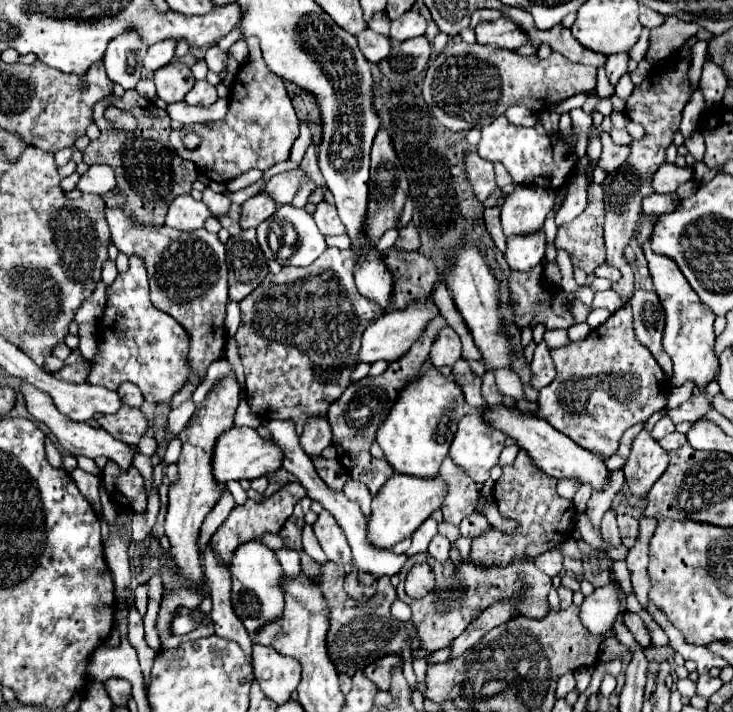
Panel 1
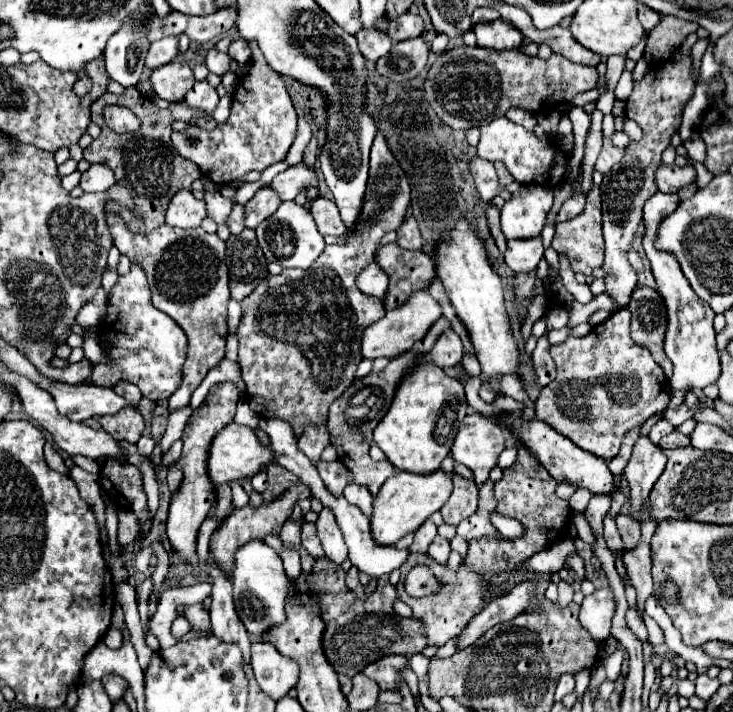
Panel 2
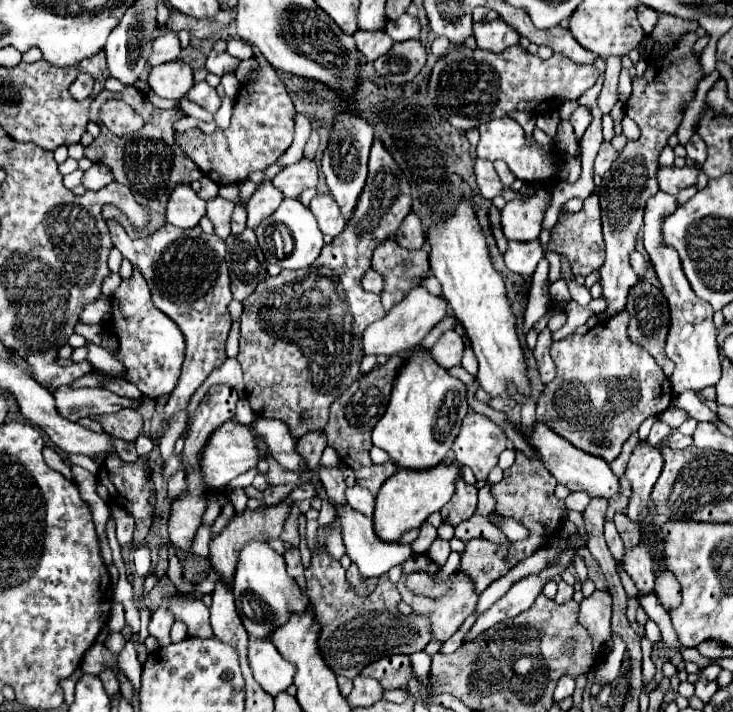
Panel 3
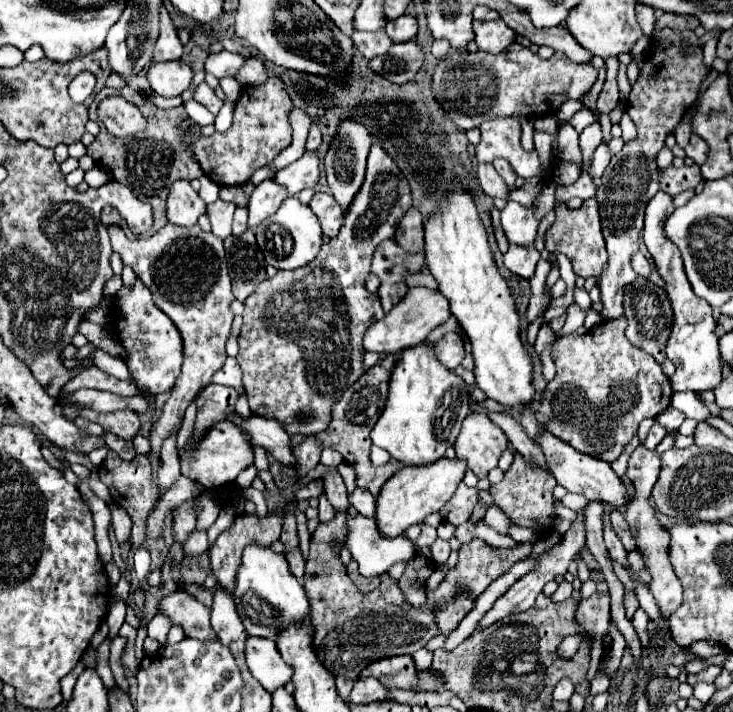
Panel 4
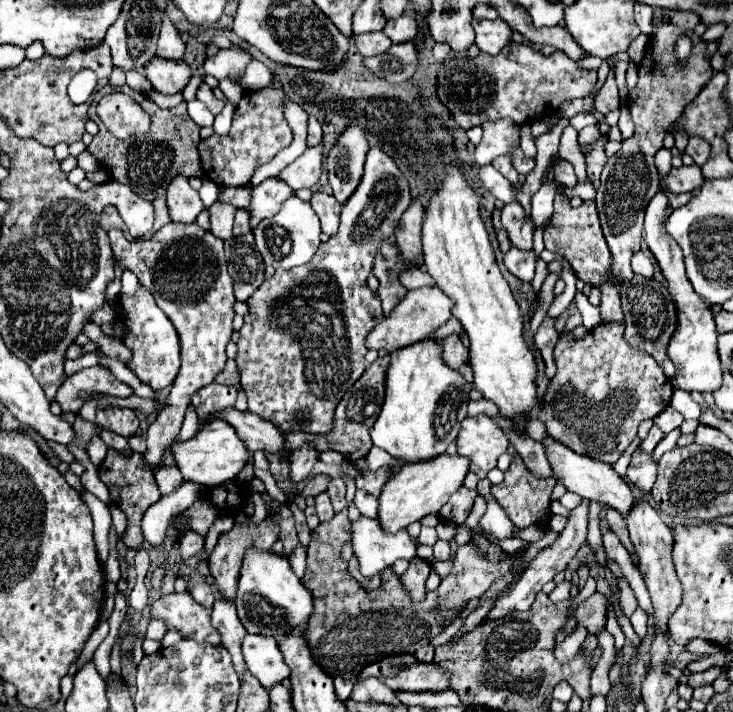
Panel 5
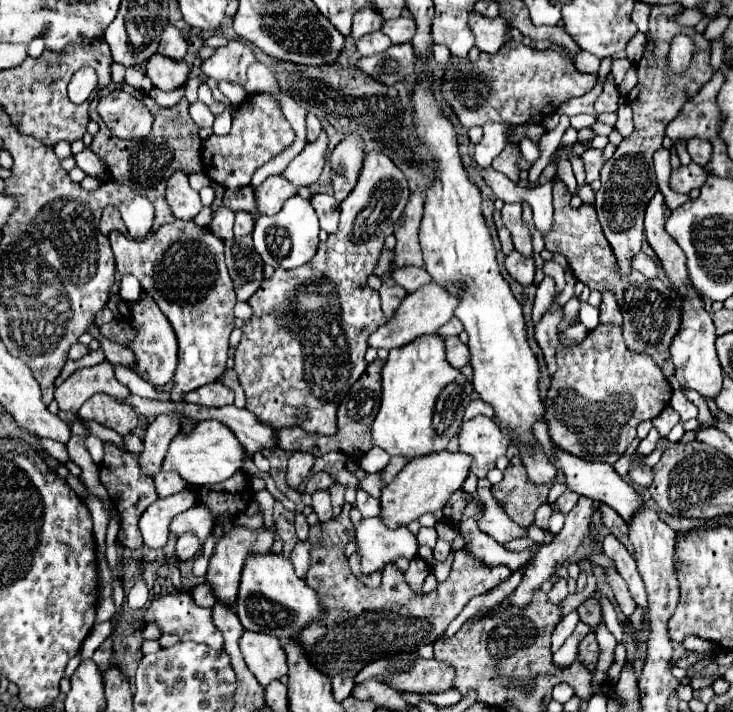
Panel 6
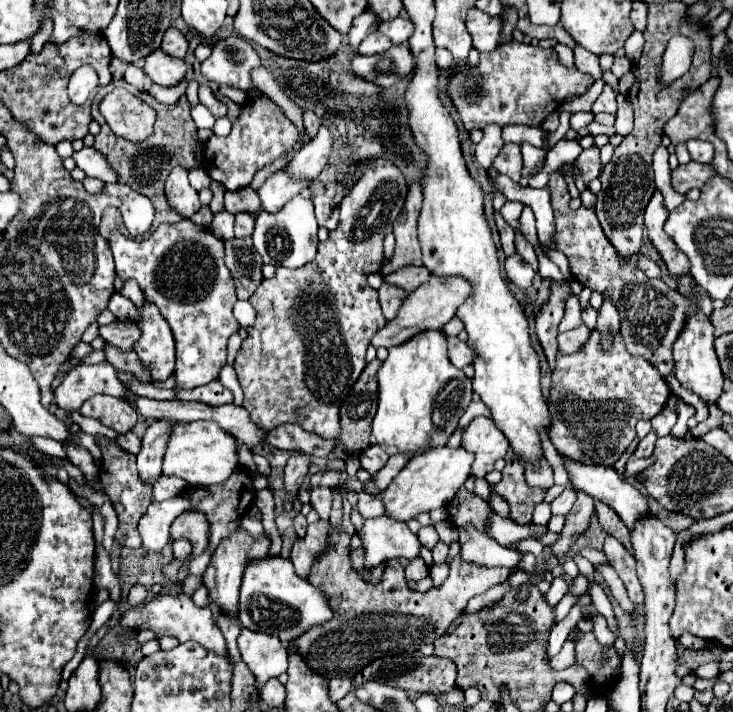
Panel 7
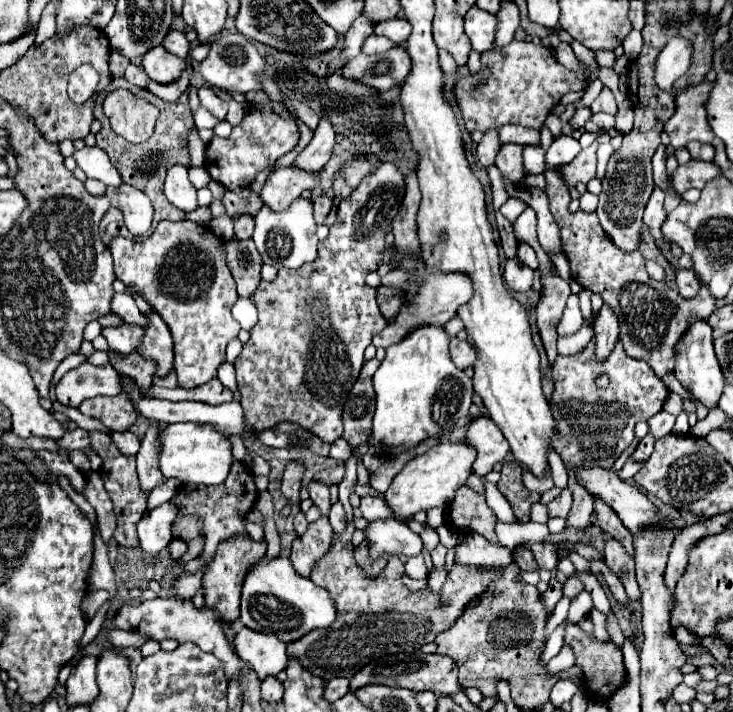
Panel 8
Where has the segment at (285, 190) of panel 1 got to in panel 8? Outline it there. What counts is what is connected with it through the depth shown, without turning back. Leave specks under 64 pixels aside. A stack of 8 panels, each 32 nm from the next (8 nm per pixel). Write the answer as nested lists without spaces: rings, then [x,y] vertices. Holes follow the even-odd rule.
[[[320,120],[316,134],[312,138],[312,142],[298,154],[294,166],[304,168],[304,170],[312,170],[318,172],[324,168],[324,164],[330,160],[332,152],[334,152],[334,144],[336,144],[336,132],[330,120]]]

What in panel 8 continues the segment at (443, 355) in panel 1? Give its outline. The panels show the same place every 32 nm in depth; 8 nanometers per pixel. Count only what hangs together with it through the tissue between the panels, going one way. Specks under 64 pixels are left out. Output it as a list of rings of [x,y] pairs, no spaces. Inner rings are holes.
[[[452,338],[450,340],[450,356],[452,356],[454,364],[462,370],[468,366],[474,366],[474,362],[476,362],[476,350],[468,344],[468,340]]]

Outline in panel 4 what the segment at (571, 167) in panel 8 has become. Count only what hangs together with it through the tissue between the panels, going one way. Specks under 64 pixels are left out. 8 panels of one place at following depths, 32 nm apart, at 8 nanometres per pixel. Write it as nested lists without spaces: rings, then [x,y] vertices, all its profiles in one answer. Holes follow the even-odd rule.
[[[598,148],[598,150],[594,152],[594,156],[592,156],[592,164],[590,164],[590,168],[588,168],[590,178],[600,178],[602,172],[604,172],[604,168],[608,166],[608,160],[610,160],[610,152],[608,152],[608,148]]]

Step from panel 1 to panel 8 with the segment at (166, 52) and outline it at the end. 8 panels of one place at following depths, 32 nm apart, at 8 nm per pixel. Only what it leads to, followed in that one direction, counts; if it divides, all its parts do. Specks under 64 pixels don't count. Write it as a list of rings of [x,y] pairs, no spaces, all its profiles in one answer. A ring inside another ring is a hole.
[[[170,30],[170,34],[166,36],[166,40],[162,44],[168,52],[176,54],[178,58],[186,58],[188,52],[190,52],[190,42],[188,42],[186,34],[178,32],[178,30]]]

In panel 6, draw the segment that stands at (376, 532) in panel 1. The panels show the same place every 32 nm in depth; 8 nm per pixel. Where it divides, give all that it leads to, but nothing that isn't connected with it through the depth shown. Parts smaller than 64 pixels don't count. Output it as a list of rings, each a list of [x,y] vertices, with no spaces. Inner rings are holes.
[[[440,450],[440,452],[432,452],[428,456],[418,456],[412,458],[402,470],[400,474],[386,486],[382,488],[382,518],[386,520],[388,526],[398,526],[398,524],[410,524],[412,520],[416,520],[420,514],[426,512],[434,512],[444,508],[444,504],[448,504],[452,492],[460,490],[468,472],[470,472],[470,464],[472,464],[472,456],[468,456],[466,452],[450,452],[450,450]]]

